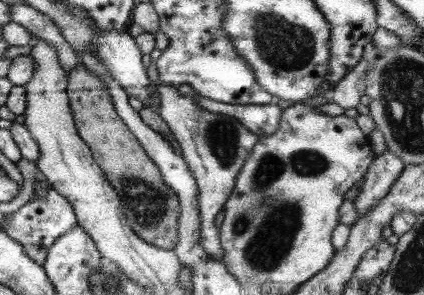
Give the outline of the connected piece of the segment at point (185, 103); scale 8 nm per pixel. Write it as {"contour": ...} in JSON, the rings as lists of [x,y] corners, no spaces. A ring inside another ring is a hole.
{"contour":[[[150,64],[146,72],[159,92],[158,114],[165,120],[170,133],[179,142],[181,153],[195,177],[199,190],[198,212],[202,219],[200,244],[211,257],[221,260],[224,249],[220,242],[220,232],[215,226],[215,216],[223,209],[233,191],[237,174],[257,143],[258,135],[249,131],[233,116],[206,110],[195,101],[191,93],[188,94],[183,88],[164,84],[155,64]]]}

